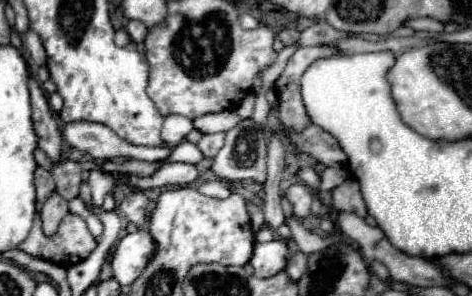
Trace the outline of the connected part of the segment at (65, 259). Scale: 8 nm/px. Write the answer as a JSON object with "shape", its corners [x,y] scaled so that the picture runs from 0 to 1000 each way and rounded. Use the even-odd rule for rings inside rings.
{"shape":[[[76,720],[72,767],[59,807],[42,821],[42,841],[55,848],[59,861],[89,868],[97,882],[114,882],[131,895],[157,895],[161,882],[182,875],[203,841],[203,814],[186,780],[182,747],[157,720],[144,720],[131,740],[119,794],[110,801],[97,801],[85,760],[89,747],[85,726]]]}

